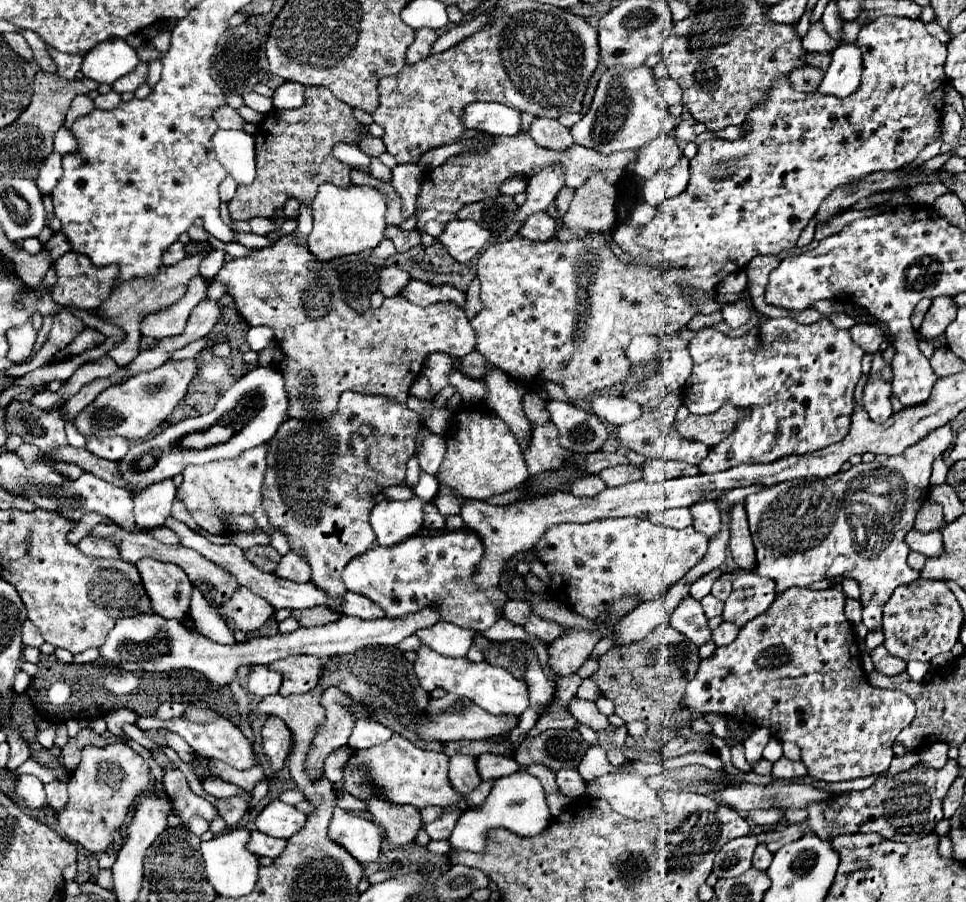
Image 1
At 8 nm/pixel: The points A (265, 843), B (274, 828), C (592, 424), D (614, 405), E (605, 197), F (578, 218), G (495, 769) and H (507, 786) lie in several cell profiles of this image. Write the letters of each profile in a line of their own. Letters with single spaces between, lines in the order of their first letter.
A
B
C
D
E F
G
H

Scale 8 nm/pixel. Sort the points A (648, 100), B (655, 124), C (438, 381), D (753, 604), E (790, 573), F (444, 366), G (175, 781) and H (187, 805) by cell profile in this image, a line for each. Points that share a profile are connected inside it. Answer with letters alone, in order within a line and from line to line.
A B
C F
D
E
G H

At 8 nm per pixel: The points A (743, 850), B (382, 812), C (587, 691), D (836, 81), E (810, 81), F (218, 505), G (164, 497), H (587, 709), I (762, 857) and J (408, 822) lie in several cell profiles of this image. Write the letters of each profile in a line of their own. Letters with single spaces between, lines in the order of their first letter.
A
B J
C
D
E
F
G
H
I

